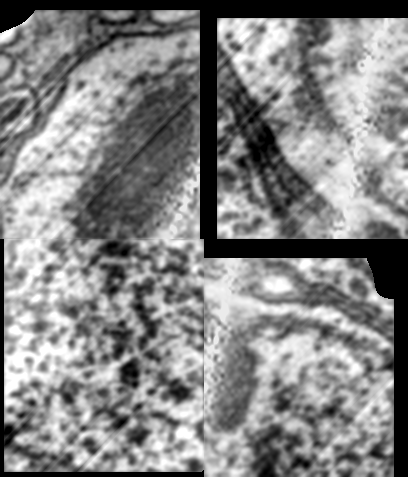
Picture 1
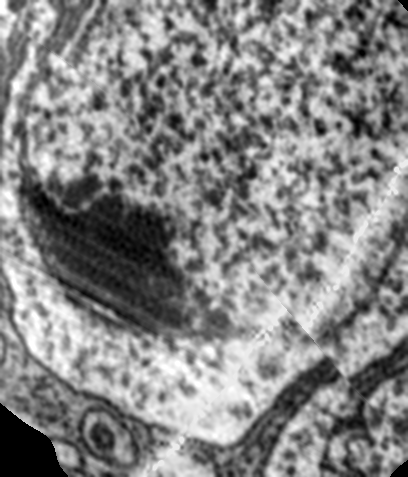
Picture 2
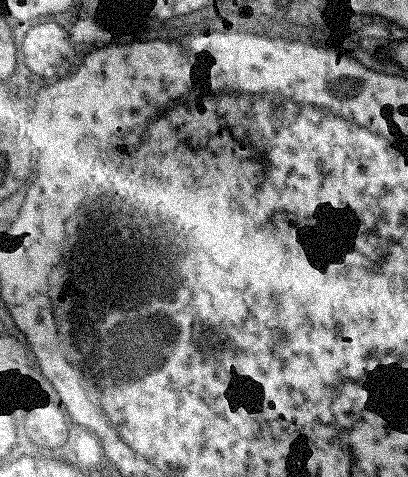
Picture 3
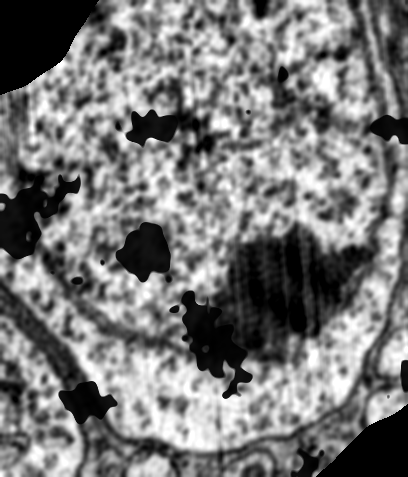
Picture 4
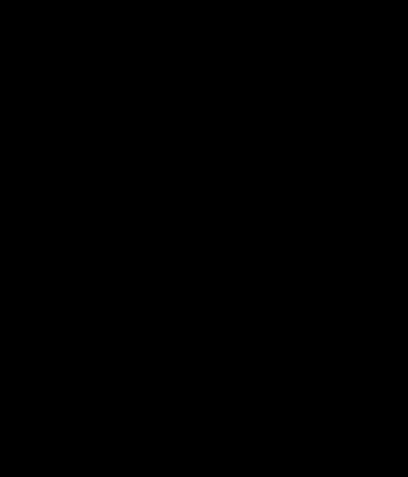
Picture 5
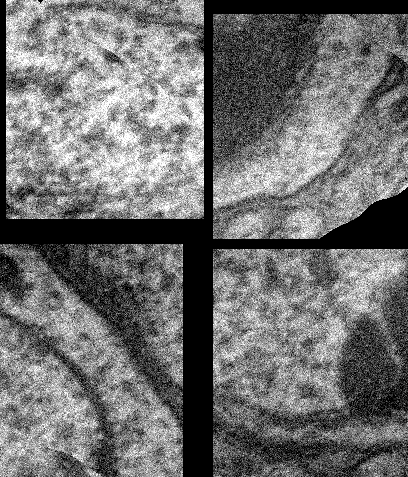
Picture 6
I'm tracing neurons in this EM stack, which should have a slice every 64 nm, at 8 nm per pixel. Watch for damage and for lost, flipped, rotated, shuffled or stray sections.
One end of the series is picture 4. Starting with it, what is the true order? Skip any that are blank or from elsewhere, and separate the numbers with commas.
4, 2, 6, 1, 3

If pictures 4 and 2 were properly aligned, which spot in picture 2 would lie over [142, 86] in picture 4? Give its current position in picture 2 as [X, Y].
[311, 102]

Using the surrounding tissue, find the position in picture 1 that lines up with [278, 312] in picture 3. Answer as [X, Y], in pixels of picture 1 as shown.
[94, 253]

